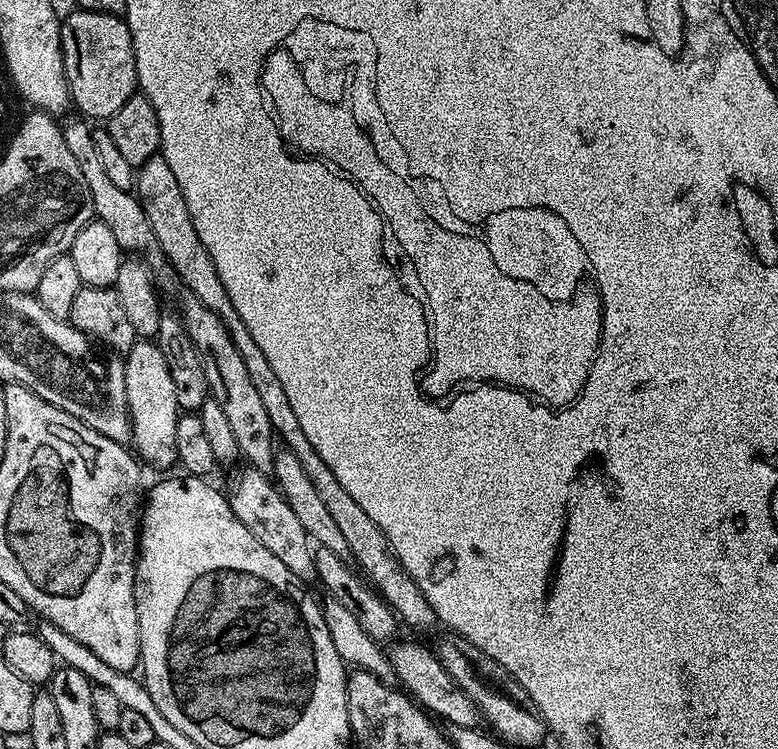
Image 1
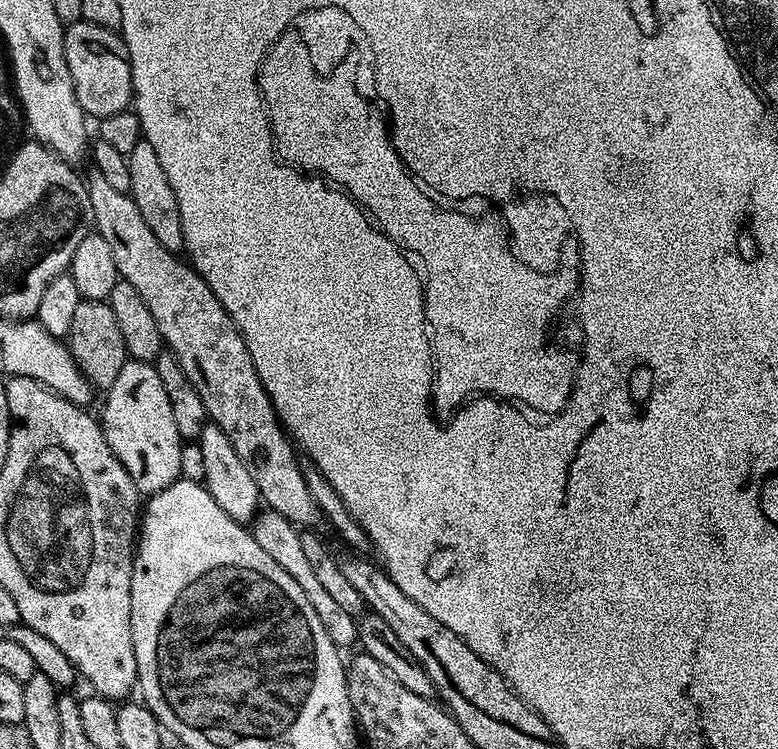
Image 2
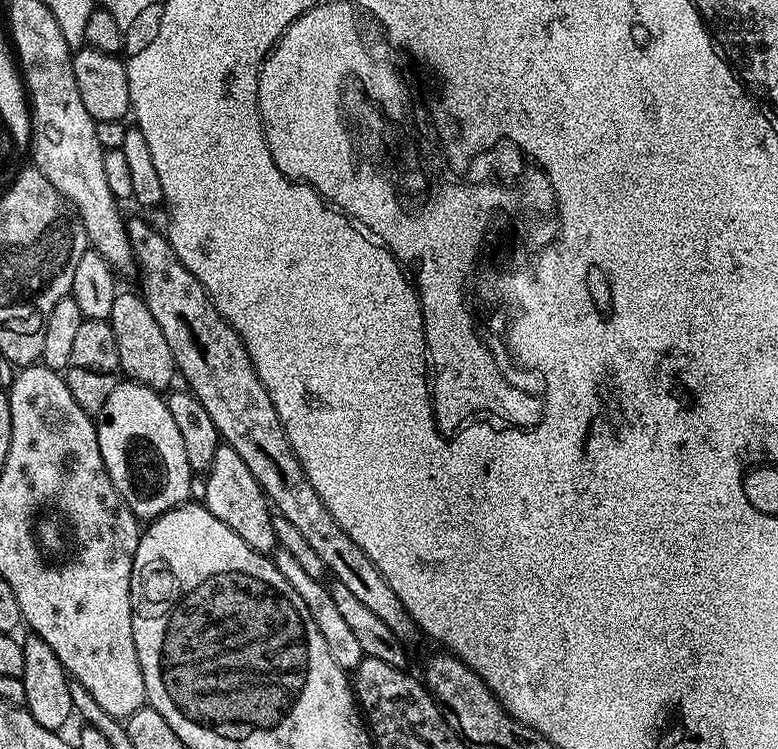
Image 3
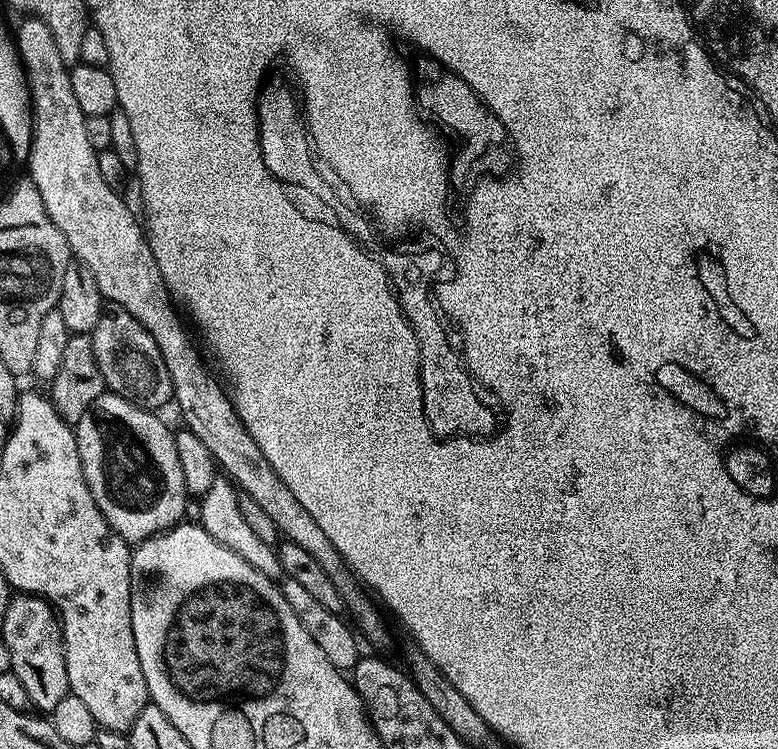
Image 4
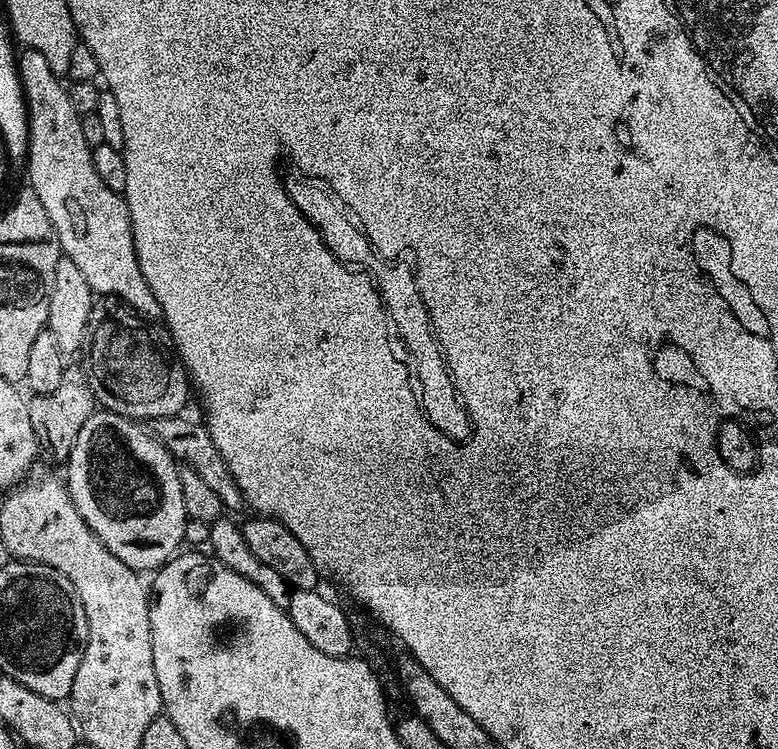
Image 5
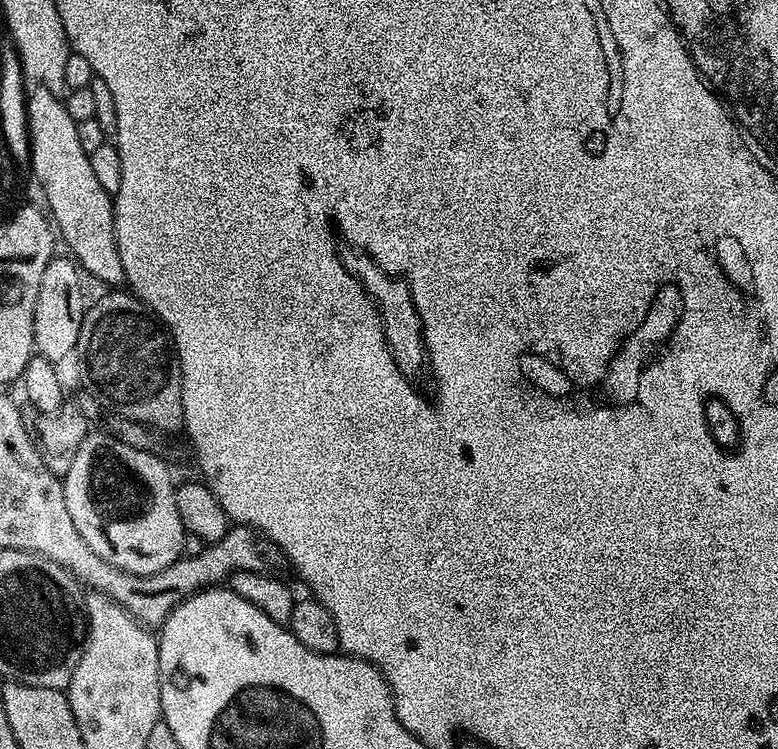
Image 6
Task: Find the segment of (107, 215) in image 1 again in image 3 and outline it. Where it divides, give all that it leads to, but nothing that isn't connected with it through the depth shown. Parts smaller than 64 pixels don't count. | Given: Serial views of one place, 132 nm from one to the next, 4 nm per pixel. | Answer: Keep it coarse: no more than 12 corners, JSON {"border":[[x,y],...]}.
{"border":[[144,220],[127,225],[179,375],[221,437],[284,432],[240,335]]}

